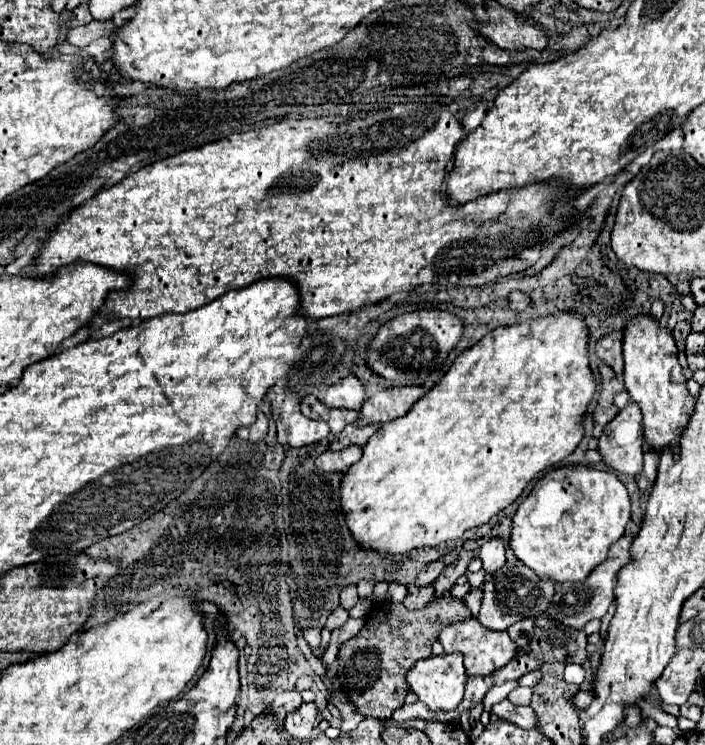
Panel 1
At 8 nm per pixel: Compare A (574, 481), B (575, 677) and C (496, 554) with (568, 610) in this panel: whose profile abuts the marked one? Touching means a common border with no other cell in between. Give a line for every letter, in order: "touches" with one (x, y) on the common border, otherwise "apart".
A: touches (595, 567)
B: apart
C: apart

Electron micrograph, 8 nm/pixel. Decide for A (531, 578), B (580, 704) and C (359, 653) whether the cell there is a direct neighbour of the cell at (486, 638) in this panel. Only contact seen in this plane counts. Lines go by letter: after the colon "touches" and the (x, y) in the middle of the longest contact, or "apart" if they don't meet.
A: touches (487, 627)
B: apart
C: touches (450, 624)

